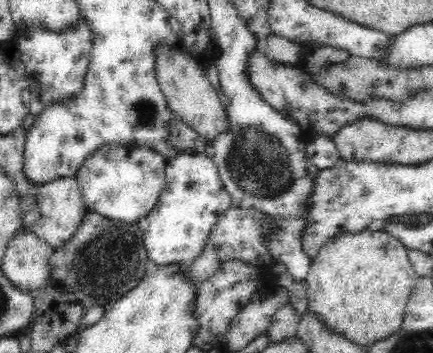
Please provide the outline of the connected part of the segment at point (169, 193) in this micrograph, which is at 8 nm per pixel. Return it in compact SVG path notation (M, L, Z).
M207 153L197 155L178 154L169 160L166 170L167 182L161 189L157 205L145 217L138 220L138 227L143 233L144 247L148 259L153 260L159 266L172 264L187 265L197 260L203 254L203 248L209 240L209 234L221 214L225 214L232 208L231 195L224 187L216 164L209 158Z

